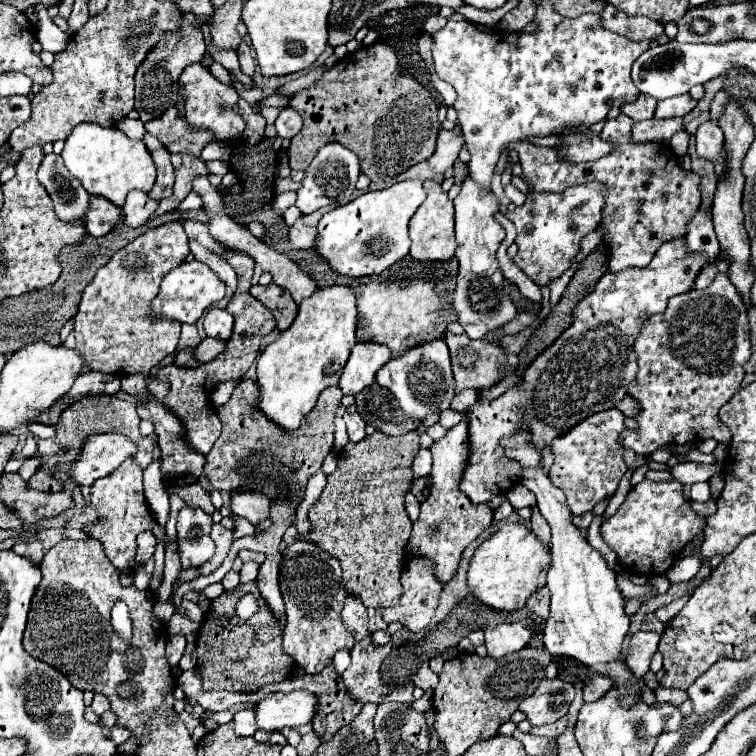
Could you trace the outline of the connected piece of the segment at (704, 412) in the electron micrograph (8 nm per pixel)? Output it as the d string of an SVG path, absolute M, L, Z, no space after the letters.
M720 272L704 290L690 290L670 298L666 312L656 314L644 324L634 348L640 368L636 378L628 384L628 394L640 402L640 412L636 416L638 430L624 430L620 434L622 446L650 456L662 446L692 444L694 440L704 438L730 444L732 434L728 426L724 426L724 422L718 418L718 410L732 398L734 392L740 390L746 376L744 364L750 358L750 324L748 310L726 274Z

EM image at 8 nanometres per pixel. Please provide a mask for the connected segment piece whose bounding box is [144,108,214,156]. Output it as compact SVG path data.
M176 108L166 110L162 116L144 124L146 130L156 136L170 152L190 152L200 156L200 150L214 140L212 132L208 130L194 130Z

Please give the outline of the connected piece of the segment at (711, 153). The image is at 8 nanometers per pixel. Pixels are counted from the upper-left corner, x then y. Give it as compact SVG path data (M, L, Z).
M708 120L704 124L698 126L698 132L696 132L696 152L706 158L706 160L714 160L720 152L724 144L724 134L718 126L716 120Z

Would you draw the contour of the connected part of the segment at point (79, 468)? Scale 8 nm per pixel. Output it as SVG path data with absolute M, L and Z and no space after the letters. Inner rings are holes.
M90 434L90 438L84 438L78 458L70 464L68 476L78 486L92 486L96 478L108 476L134 454L136 444L122 434Z

